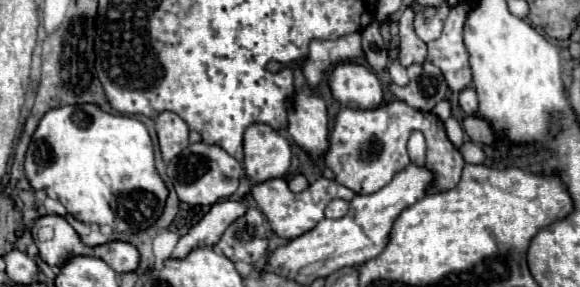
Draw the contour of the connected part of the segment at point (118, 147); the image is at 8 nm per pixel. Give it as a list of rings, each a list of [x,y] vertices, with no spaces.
[[[95,104],[49,110],[41,118],[27,148],[25,174],[35,190],[43,190],[49,198],[59,200],[75,220],[99,226],[107,224],[119,232],[139,232],[149,228],[161,216],[167,198],[167,188],[155,170],[153,144],[145,124],[131,116],[103,112]]]

